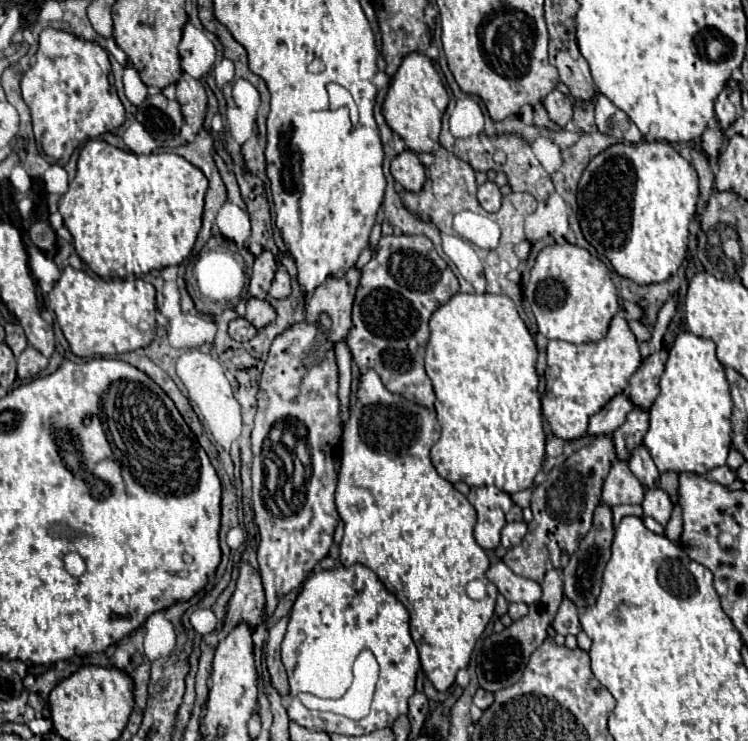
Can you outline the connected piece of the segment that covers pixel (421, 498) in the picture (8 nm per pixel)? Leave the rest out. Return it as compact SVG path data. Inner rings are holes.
M368 369L362 373L356 403L350 407L350 417L342 429L342 469L336 487L336 511L344 523L340 563L366 565L402 601L410 613L410 635L418 647L422 669L438 691L446 691L454 683L458 669L468 665L476 641L494 615L498 589L486 579L490 559L472 533L476 509L450 481L438 475L430 461L430 449L438 437L440 425L434 409L388 391L376 371ZM474 579L480 579L488 587L482 601L466 595L466 585Z

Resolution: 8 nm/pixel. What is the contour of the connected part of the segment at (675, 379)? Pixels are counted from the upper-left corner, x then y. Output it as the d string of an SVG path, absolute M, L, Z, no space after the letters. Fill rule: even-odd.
M688 331L680 333L668 349L658 387L660 393L650 409L650 429L644 437L644 447L650 451L658 471L692 471L702 475L704 471L726 465L732 433L732 399L714 341Z

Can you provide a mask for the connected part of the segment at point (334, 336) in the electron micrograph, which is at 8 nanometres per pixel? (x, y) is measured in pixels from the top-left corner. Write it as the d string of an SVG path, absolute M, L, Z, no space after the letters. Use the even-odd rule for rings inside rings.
M354 265L346 271L344 277L328 277L316 291L312 293L308 307L306 307L306 321L316 321L320 313L328 313L332 319L330 341L338 343L340 339L348 337L352 319L352 301L360 281L360 269Z

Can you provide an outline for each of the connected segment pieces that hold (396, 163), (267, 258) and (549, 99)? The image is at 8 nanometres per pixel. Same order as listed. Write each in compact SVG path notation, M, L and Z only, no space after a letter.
M402 151L392 161L392 175L406 191L420 191L426 183L426 167L418 161L414 151Z
M262 251L252 267L252 279L250 279L250 295L264 299L268 295L270 283L276 273L276 259L270 251Z
M560 89L550 91L542 103L544 103L548 115L552 117L552 121L556 121L560 127L566 127L566 123L572 119L572 107L574 107L574 103Z

